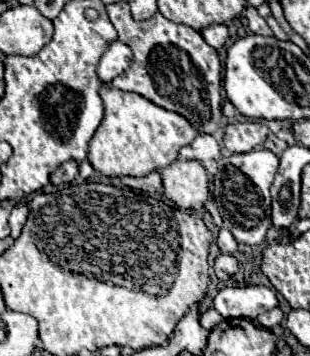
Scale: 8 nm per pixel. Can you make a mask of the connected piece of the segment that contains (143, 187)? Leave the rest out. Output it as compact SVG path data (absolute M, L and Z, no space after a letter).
M157 171L145 175L145 177L121 177L121 181L131 187L131 189L139 189L143 193L163 193L163 185L161 185L161 175Z

